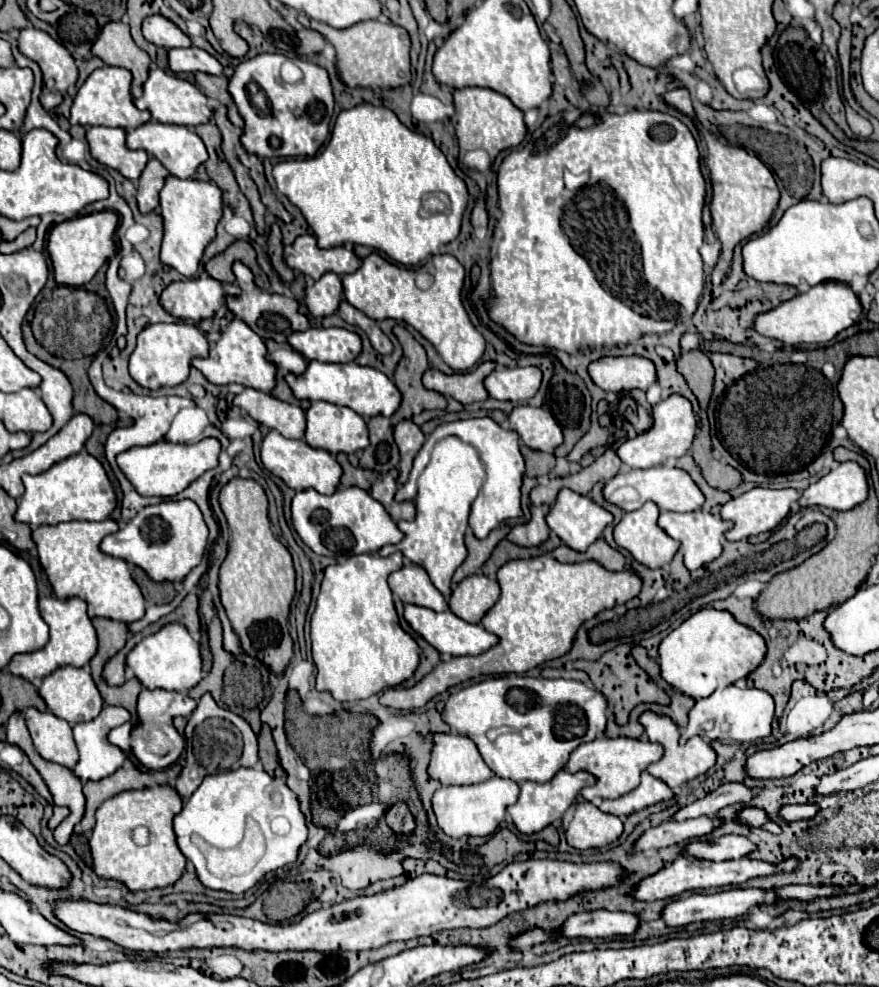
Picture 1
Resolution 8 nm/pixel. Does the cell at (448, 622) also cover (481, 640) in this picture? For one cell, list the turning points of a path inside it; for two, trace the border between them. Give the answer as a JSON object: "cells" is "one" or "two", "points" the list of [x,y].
{"cells":"one","points":[[464,630]]}

